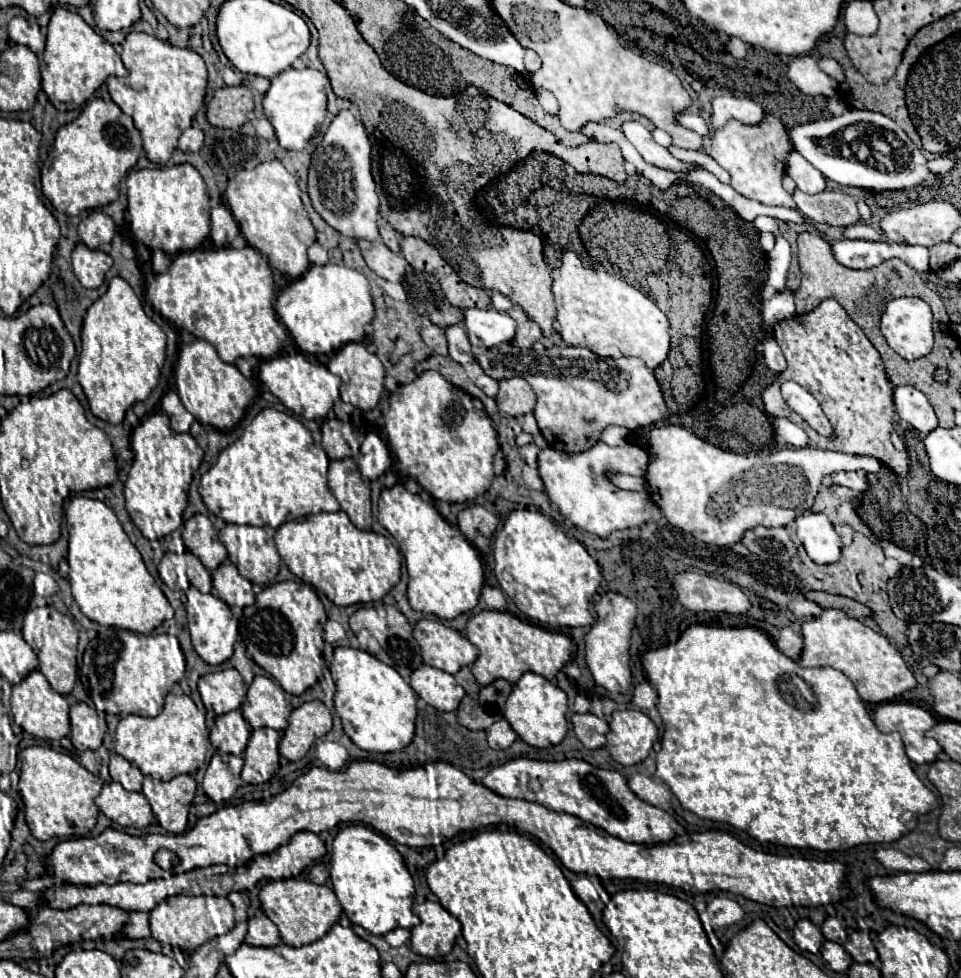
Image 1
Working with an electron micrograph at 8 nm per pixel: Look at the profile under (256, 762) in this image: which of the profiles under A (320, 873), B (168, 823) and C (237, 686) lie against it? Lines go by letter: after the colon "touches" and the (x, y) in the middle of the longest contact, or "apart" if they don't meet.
A: apart
B: apart
C: apart

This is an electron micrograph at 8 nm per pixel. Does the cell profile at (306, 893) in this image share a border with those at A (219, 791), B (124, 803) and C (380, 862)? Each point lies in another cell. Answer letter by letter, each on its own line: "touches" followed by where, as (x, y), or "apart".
A: apart
B: apart
C: touches (336, 897)

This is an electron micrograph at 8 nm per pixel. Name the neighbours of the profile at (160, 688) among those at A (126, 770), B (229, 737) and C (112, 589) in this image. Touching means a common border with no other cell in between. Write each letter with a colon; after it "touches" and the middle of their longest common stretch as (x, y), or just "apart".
A: apart
B: apart
C: touches (123, 628)

